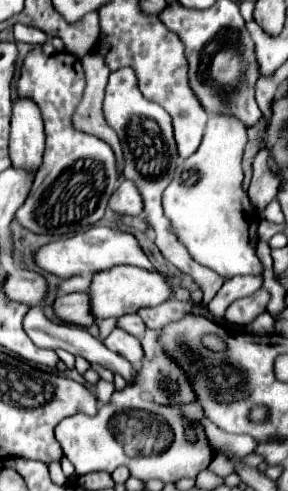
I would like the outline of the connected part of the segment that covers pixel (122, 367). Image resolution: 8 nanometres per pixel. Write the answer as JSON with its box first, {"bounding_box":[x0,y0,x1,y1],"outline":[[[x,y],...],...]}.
{"bounding_box":[24,306,134,382],"outline":[[[38,306],[30,308],[30,312],[26,314],[26,318],[24,318],[24,330],[26,330],[26,334],[30,336],[30,340],[32,340],[36,346],[40,346],[40,348],[52,348],[52,350],[64,348],[64,350],[72,352],[74,356],[86,358],[90,364],[102,364],[102,366],[106,366],[108,370],[122,374],[128,382],[130,382],[132,376],[134,376],[134,370],[132,370],[132,366],[128,364],[128,360],[124,360],[120,354],[108,350],[98,338],[94,338],[92,334],[88,334],[86,328],[80,328],[80,326],[74,326],[74,324],[66,324],[66,322],[52,322],[52,320],[48,320],[48,318],[44,316],[44,312],[42,312]]]}

